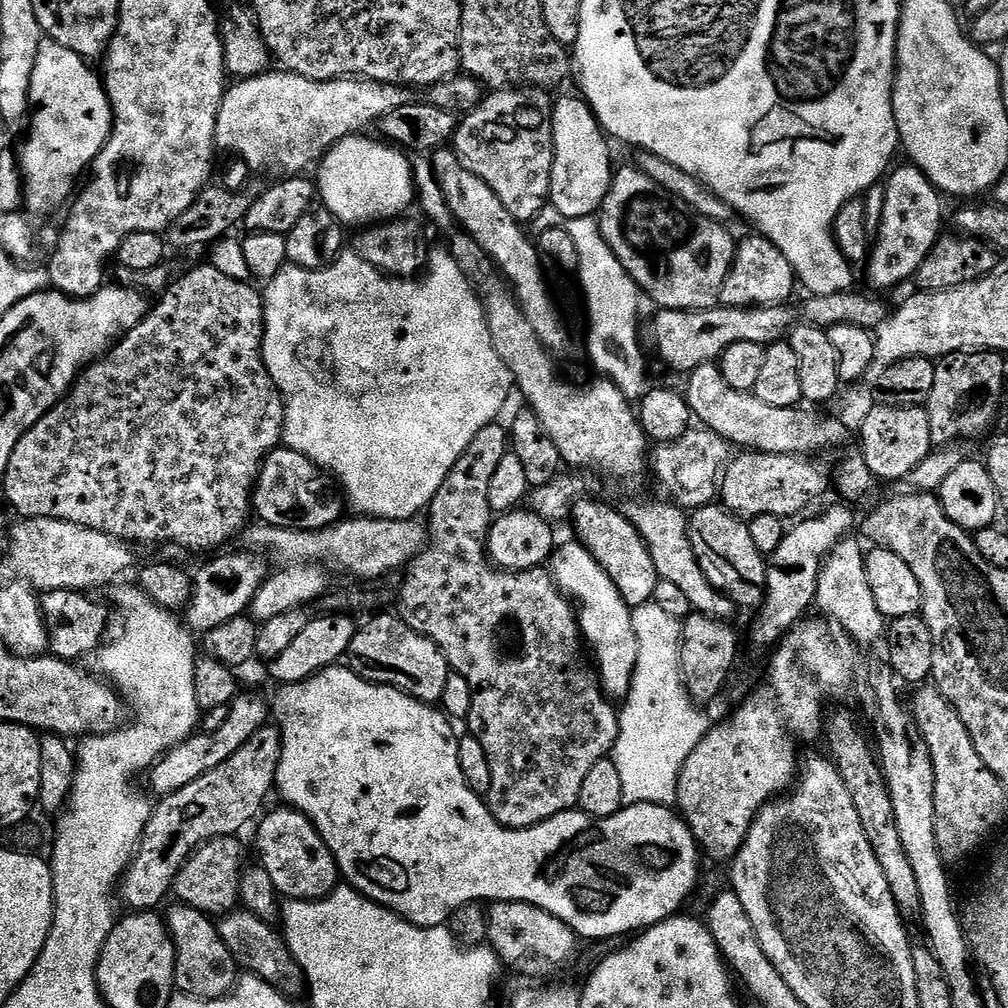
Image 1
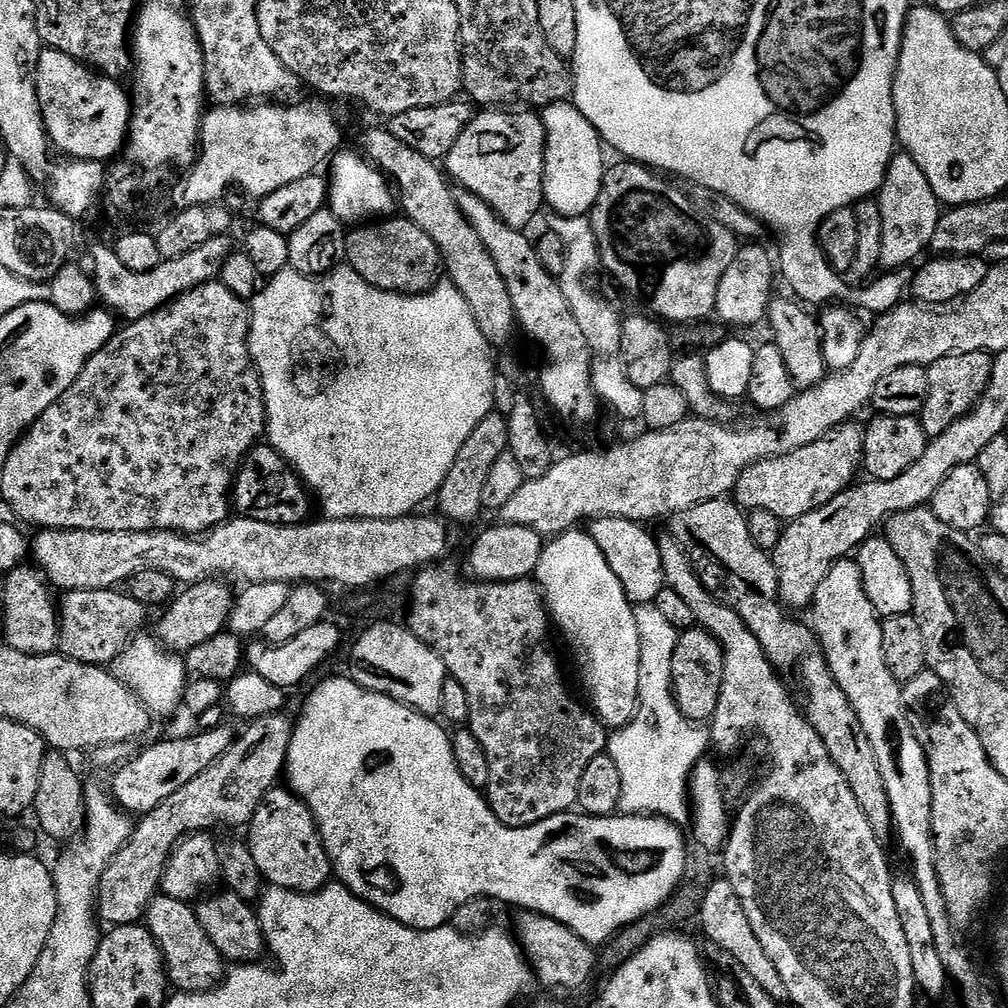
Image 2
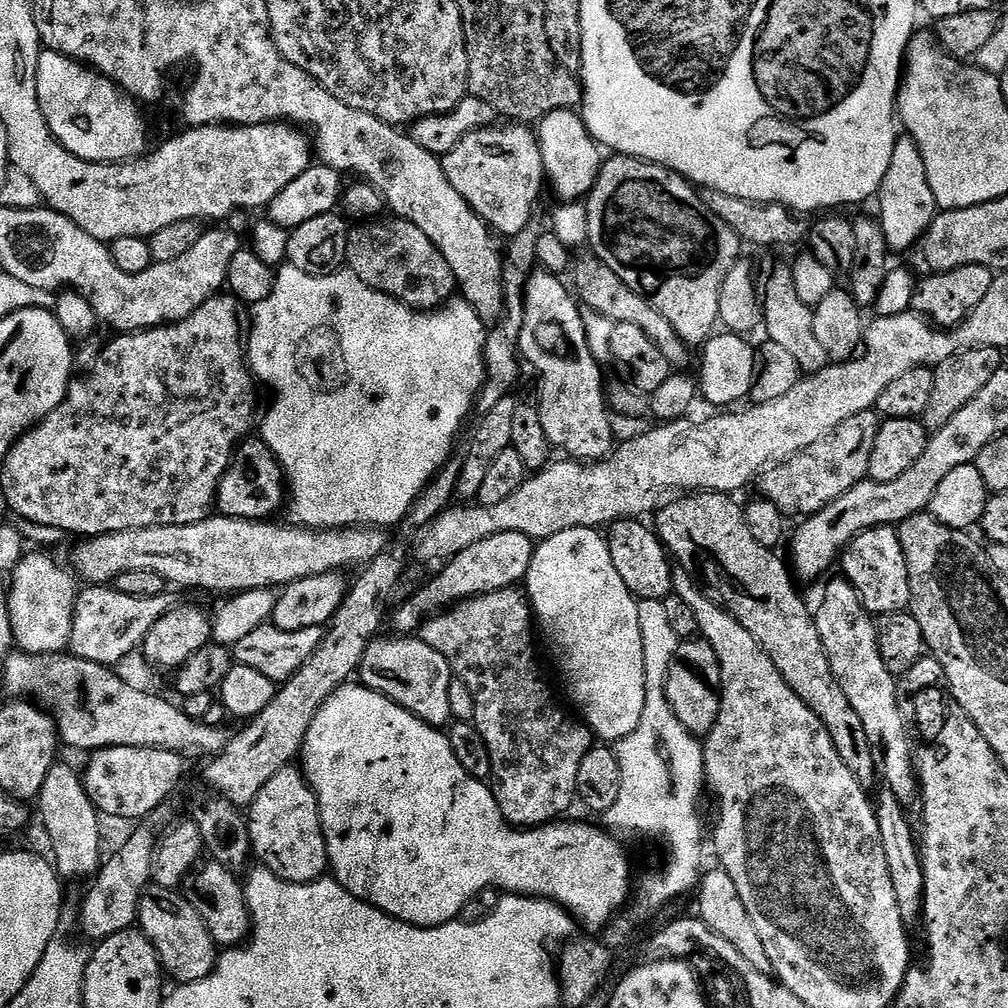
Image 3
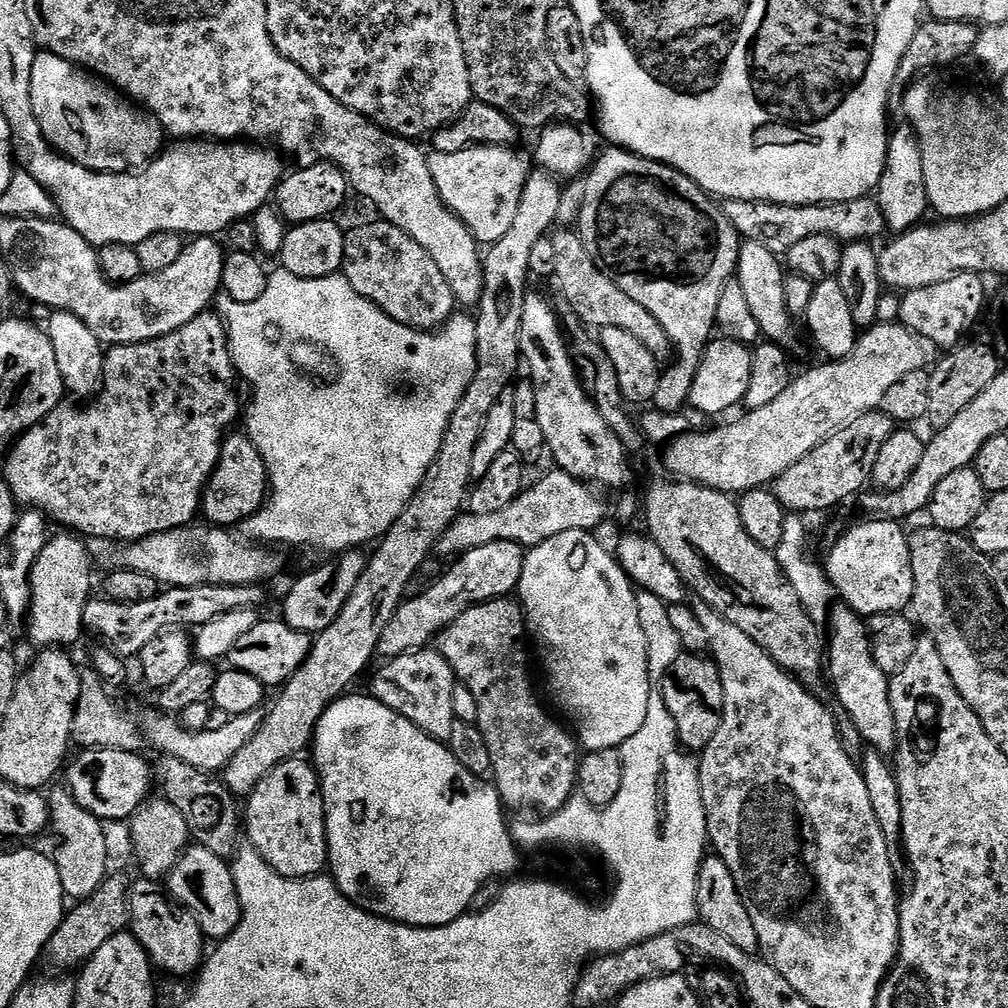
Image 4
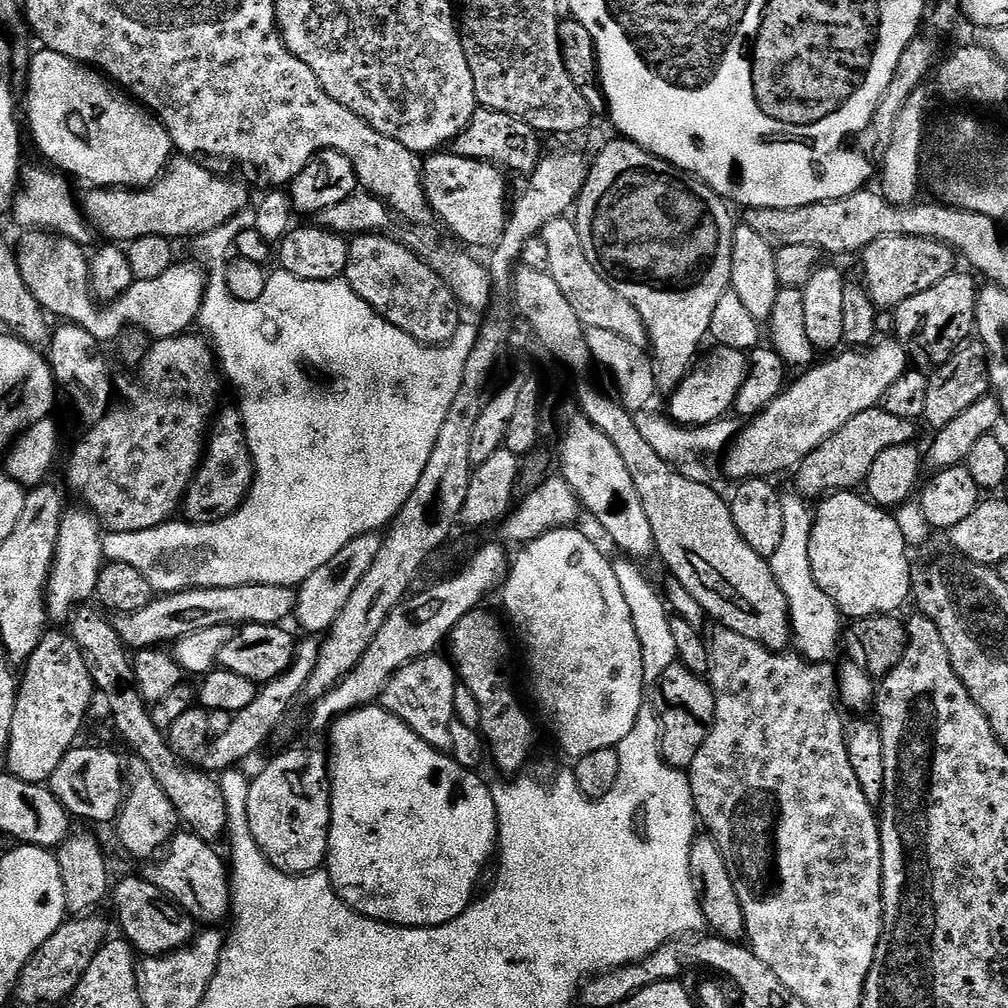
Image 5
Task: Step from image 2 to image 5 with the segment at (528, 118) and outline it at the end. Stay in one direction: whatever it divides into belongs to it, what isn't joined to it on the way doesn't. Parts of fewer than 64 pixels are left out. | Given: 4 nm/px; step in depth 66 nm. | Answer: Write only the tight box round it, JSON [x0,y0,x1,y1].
[422,150,510,250]

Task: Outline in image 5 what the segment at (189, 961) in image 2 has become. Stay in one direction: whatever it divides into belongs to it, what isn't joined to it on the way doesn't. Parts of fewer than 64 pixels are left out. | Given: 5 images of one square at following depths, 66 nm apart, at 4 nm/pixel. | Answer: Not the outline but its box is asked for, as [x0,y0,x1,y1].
[110,875,193,957]

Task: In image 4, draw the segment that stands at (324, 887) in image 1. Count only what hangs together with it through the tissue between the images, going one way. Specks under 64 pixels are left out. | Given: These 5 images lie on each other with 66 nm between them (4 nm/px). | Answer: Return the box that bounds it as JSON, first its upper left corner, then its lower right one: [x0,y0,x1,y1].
[242,758,328,880]

